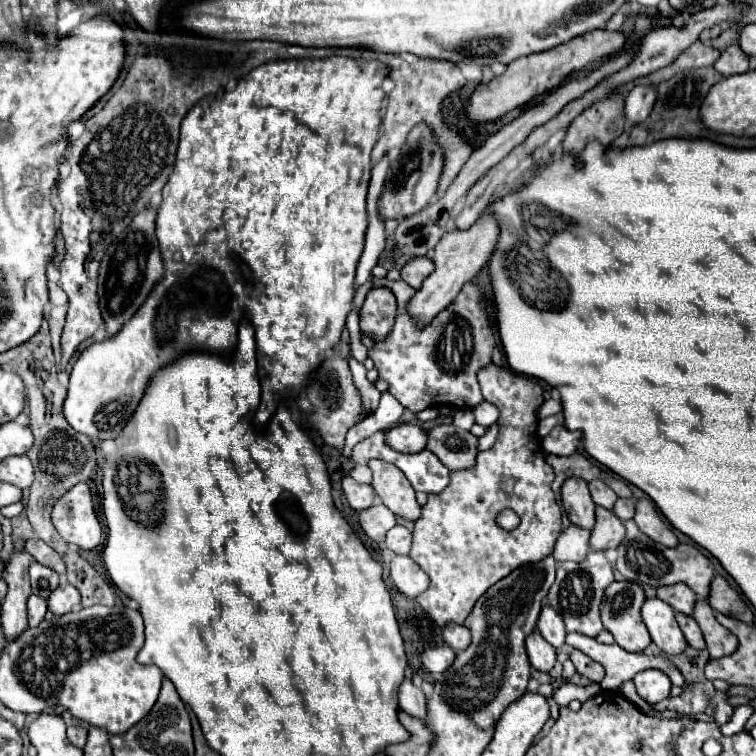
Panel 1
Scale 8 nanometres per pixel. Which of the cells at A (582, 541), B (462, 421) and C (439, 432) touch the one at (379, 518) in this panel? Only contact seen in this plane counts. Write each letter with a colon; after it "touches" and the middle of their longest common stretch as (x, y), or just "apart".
A: apart
B: apart
C: apart

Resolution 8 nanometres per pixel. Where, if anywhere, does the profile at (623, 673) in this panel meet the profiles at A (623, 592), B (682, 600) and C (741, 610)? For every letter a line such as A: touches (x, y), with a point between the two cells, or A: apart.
A: touches (627, 650)
B: apart
C: apart

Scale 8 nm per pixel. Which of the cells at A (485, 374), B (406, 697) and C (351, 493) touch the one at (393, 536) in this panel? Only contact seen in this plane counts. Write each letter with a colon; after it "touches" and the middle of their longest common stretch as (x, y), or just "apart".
A: touches (410, 544)
B: apart
C: apart

